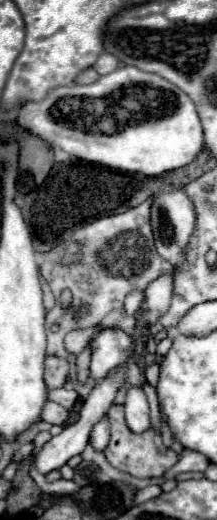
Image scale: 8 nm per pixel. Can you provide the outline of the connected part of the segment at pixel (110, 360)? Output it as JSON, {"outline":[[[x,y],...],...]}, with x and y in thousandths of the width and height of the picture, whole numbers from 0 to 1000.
{"outline":[[[548,629],[475,633],[438,656],[419,660],[419,721],[438,729],[475,729],[502,713],[567,702],[613,671],[613,652]]]}

